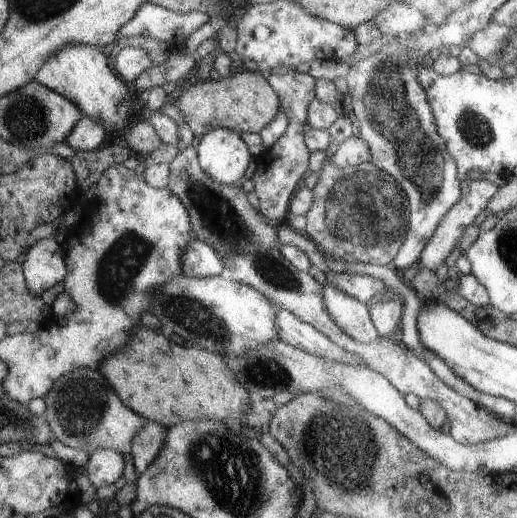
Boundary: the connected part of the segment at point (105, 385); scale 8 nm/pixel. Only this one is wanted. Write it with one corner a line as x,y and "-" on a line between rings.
74,369
60,377
50,394
44,398
44,413
52,424
53,434
64,444
88,451
90,454
98,449
117,450
125,454
127,465
124,476
128,483
134,483
139,474
135,469
131,448
146,422
136,412
126,408
118,396
111,382
98,369

